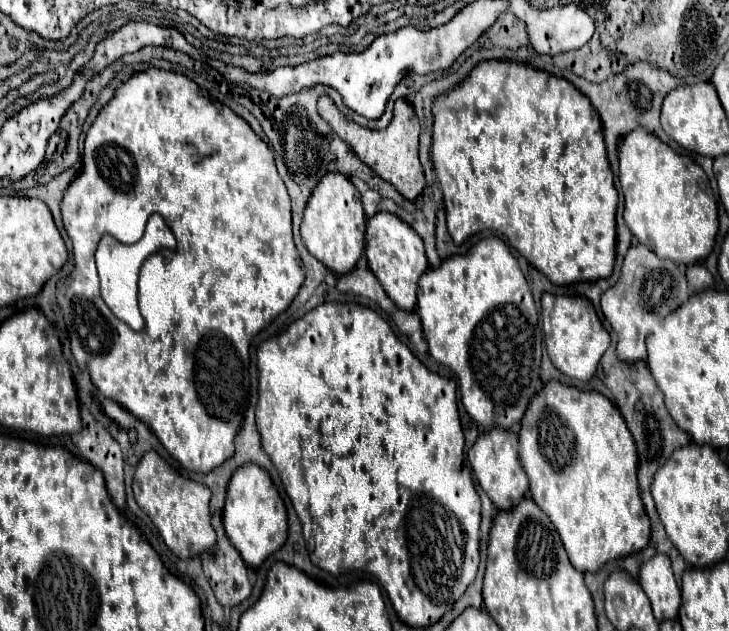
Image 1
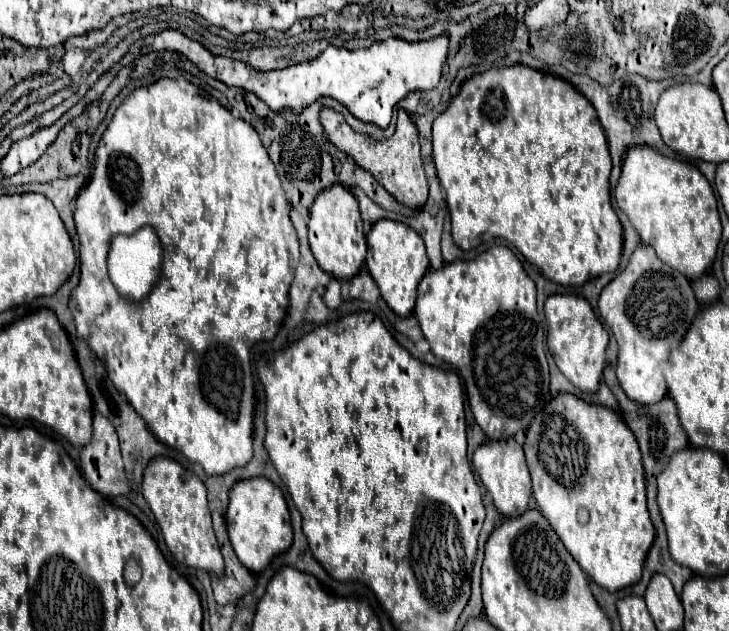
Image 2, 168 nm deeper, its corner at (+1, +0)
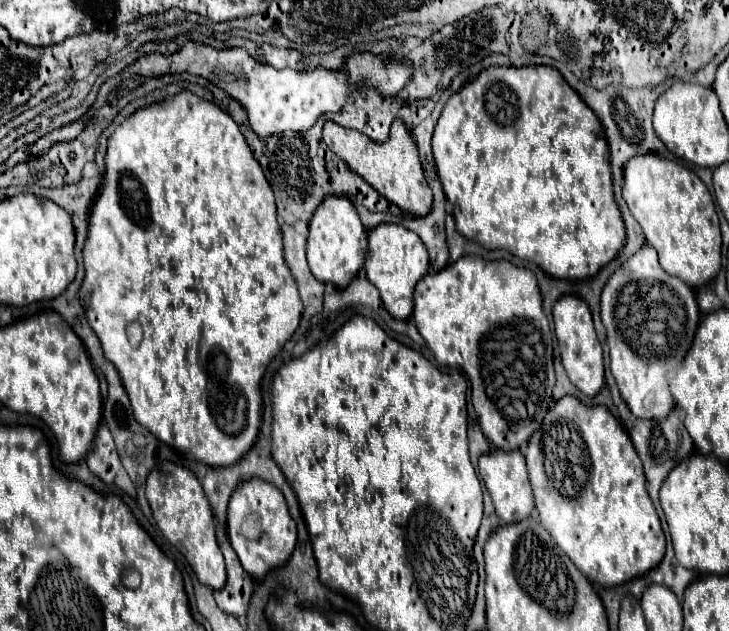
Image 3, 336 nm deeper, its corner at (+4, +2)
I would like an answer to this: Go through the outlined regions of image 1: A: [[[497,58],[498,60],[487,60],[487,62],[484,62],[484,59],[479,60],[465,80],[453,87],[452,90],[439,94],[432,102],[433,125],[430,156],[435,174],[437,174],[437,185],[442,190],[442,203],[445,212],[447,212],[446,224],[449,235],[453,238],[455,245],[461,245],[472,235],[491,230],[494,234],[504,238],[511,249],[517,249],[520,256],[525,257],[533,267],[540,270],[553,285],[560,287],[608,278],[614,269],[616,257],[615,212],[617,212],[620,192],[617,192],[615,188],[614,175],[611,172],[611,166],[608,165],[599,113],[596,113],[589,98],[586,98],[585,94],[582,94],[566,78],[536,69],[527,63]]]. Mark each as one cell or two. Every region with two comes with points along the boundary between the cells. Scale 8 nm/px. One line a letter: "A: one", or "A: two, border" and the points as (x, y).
A: one

